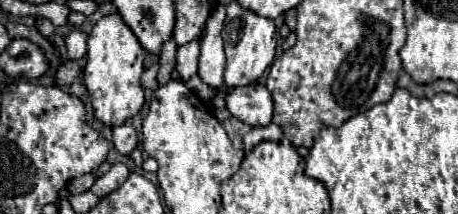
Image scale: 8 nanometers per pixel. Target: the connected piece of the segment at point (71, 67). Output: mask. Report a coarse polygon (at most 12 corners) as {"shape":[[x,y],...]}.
{"shape":[[86,57],[68,61],[56,71],[58,85],[72,85],[72,81],[86,67]]}

